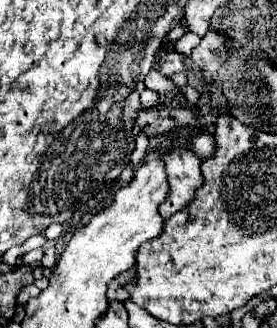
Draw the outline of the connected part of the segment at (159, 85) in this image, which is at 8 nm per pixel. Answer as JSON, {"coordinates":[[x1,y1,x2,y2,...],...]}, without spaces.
{"coordinates":[[152,69,152,71,148,73,148,77,146,77,146,81,144,81,144,83,146,83,146,87,148,87,148,89,158,91,160,95,166,95,166,93,172,93,172,91,180,91,172,79,164,77,164,75,162,75,162,73,158,73,156,69]]}

